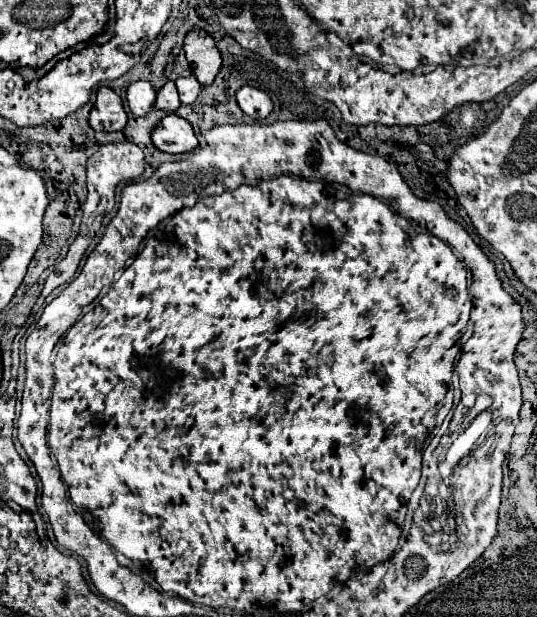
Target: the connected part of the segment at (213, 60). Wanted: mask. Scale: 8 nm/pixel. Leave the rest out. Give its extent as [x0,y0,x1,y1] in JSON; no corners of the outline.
[184,30,222,86]

